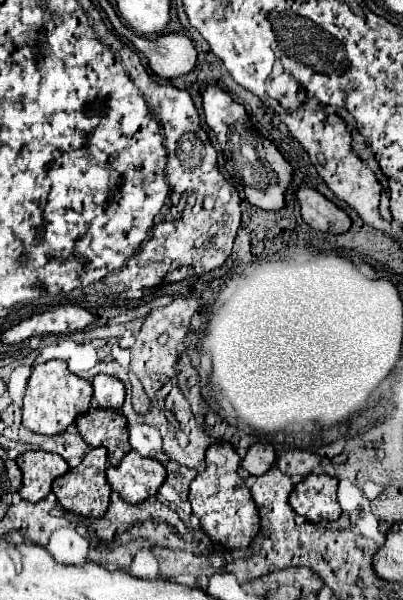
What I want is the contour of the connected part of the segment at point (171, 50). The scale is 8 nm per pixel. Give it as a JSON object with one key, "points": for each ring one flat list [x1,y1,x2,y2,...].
{"points":[[166,32,160,38,146,38,128,34,128,40,140,50,154,74,160,78,176,78,188,74,196,64,196,48,190,38]]}

